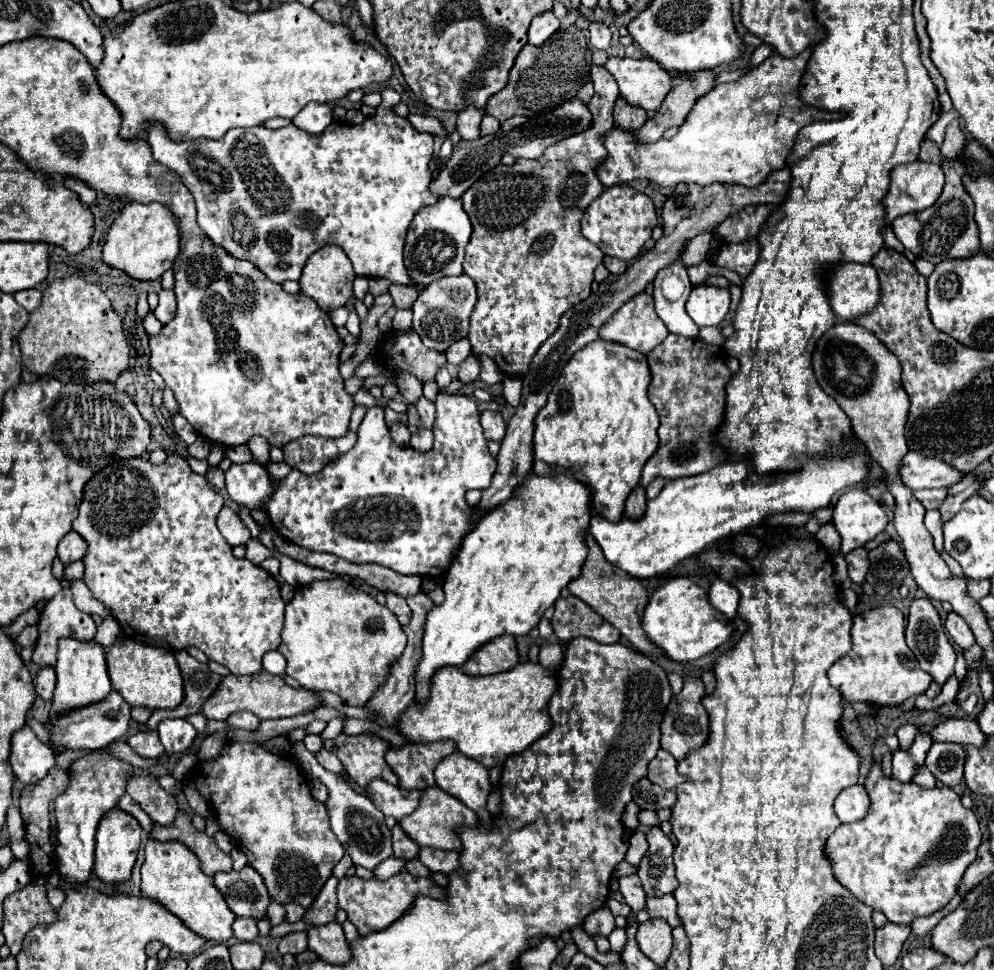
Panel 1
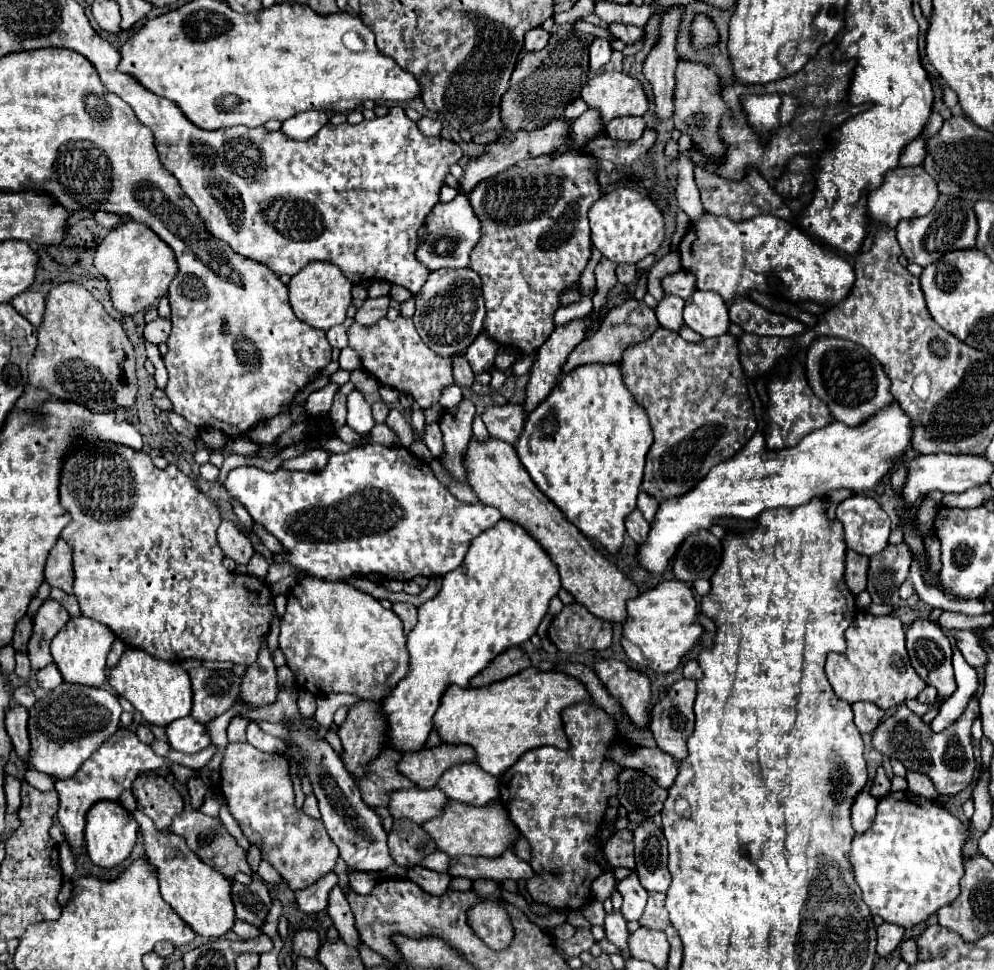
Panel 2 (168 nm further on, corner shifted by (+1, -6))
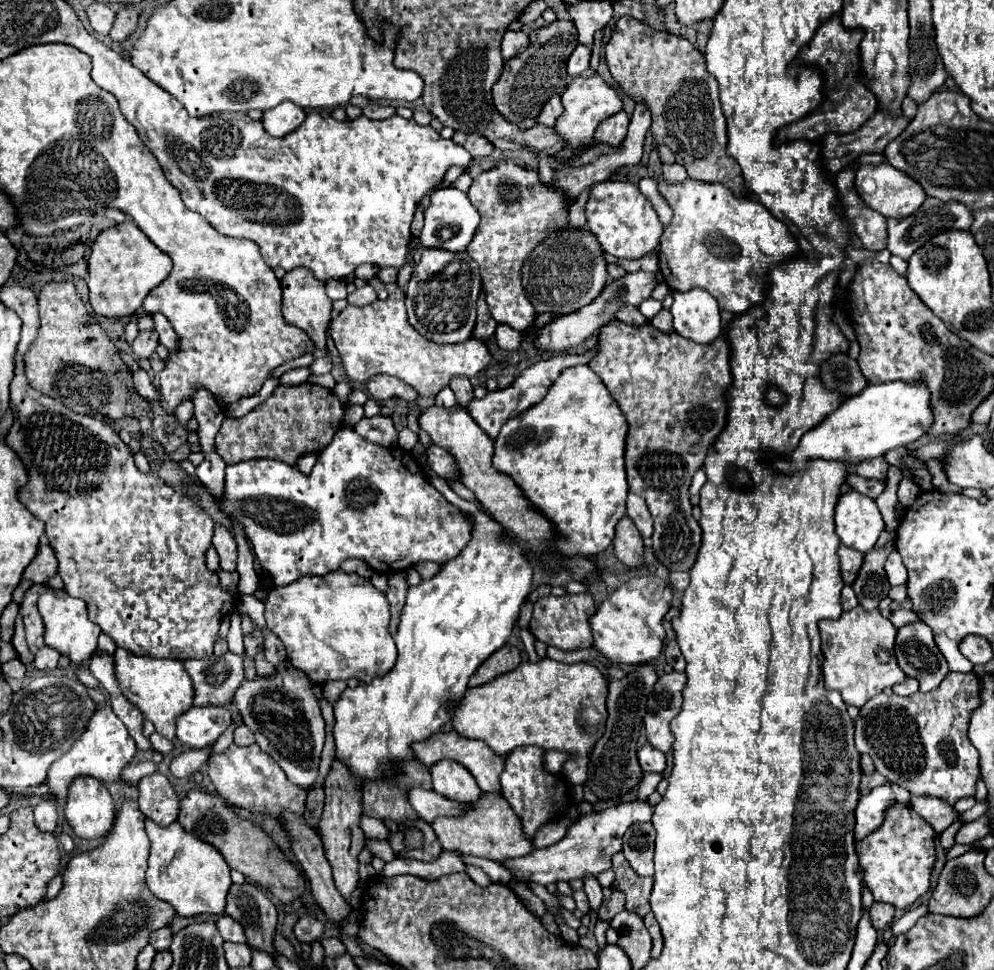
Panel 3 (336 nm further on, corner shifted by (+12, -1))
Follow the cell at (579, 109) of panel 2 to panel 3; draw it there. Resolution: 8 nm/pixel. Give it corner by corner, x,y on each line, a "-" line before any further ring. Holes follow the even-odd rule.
557,95
557,97
551,97
551,99
543,105
543,109
541,109
537,121
543,123
543,125
547,125
547,127
553,127
555,121
557,121
557,117
561,115
561,111
563,111
561,97
559,97
559,95

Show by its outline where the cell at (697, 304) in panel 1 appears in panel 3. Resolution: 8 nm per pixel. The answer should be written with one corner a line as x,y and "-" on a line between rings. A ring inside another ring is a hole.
703,289
673,293
673,329
695,343
711,343
721,335
721,315
717,301

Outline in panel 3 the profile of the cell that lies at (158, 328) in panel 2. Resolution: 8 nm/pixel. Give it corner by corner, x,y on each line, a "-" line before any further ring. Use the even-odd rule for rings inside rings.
145,331
145,333
139,333
139,335
137,335
137,339
133,341
131,349
133,349
133,353
135,353
139,359
149,359
149,357
155,353
157,345
159,345
157,333

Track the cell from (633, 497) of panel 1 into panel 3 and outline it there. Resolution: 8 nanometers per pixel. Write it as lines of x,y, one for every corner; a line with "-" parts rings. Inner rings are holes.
623,517
615,527
613,553
623,565
631,569
643,567
643,537
637,533
637,527
629,517

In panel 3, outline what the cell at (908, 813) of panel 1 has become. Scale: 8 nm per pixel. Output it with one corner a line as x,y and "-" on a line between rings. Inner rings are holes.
891,805
883,825
863,841
857,841
855,849
863,869
863,881
871,889
875,901
891,903
897,909
909,909
925,891
929,891
935,861
933,829
907,805

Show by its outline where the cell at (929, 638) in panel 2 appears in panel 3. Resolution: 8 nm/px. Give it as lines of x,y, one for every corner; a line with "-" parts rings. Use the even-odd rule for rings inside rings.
923,621
897,629
895,657
901,671
919,681
923,693
937,689
949,673
949,665
933,641
933,631

